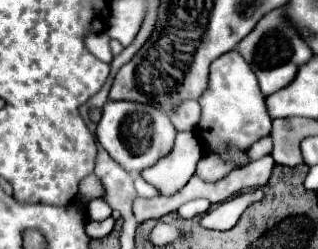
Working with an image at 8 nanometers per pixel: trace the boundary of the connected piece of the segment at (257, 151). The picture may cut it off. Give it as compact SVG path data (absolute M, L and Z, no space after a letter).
M268 135L268 137L262 137L260 141L256 141L248 151L246 151L246 155L250 157L250 161L256 161L256 159L260 159L260 157L264 157L264 155L270 155L272 153L272 137Z

